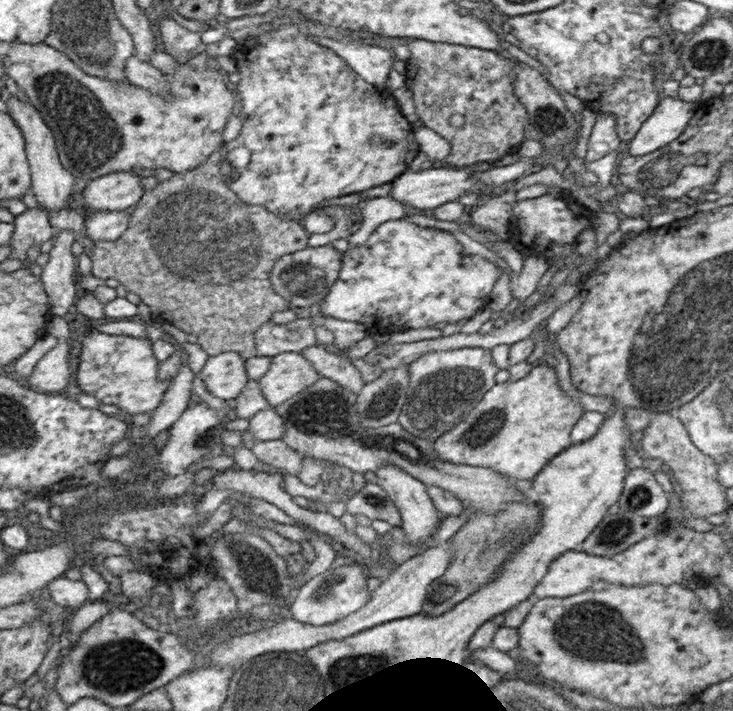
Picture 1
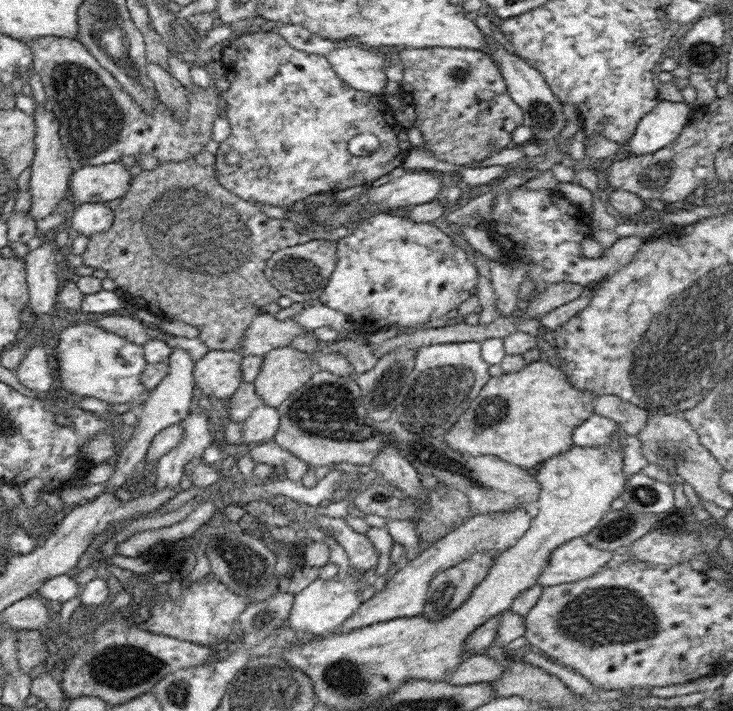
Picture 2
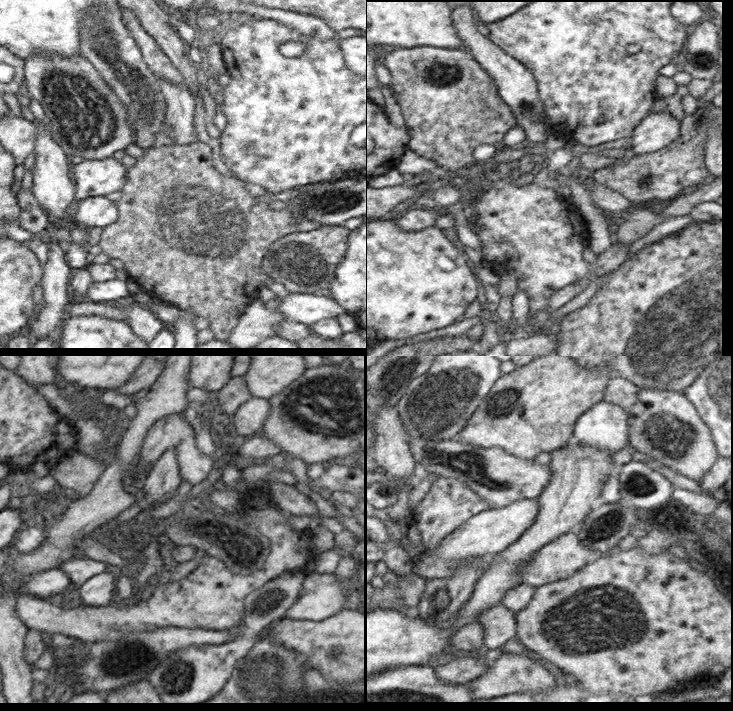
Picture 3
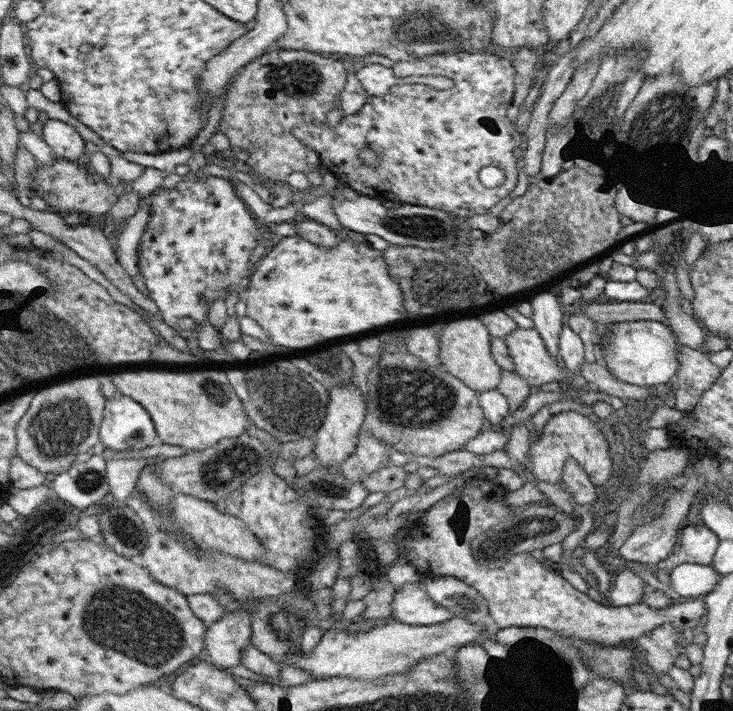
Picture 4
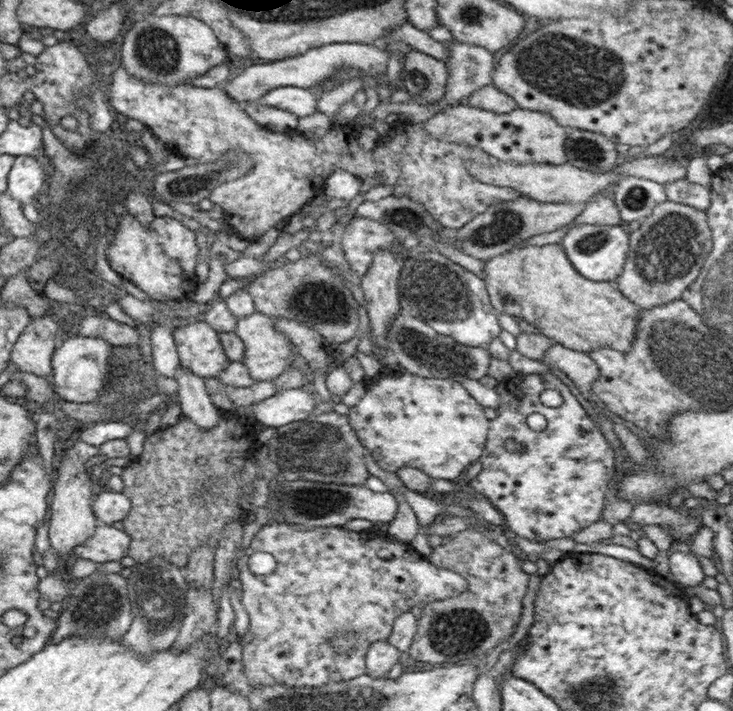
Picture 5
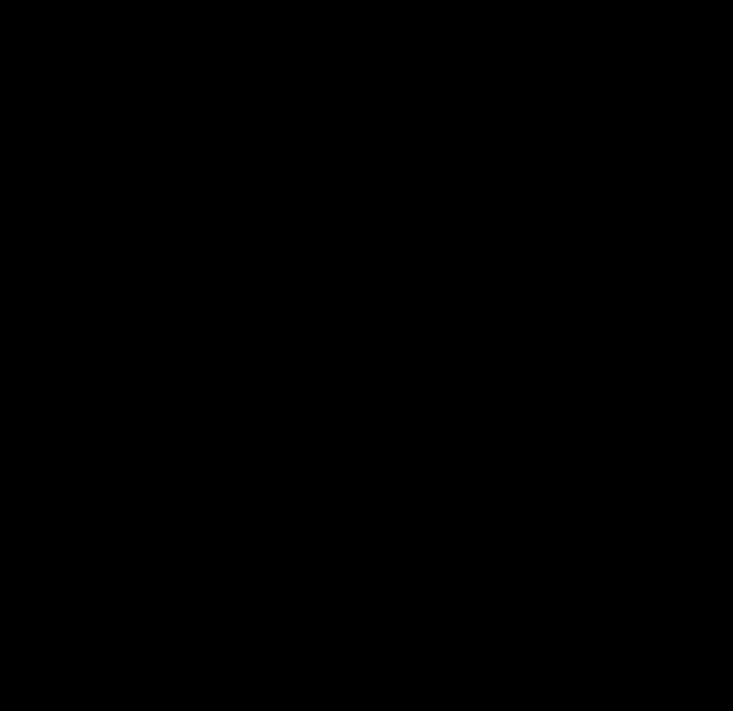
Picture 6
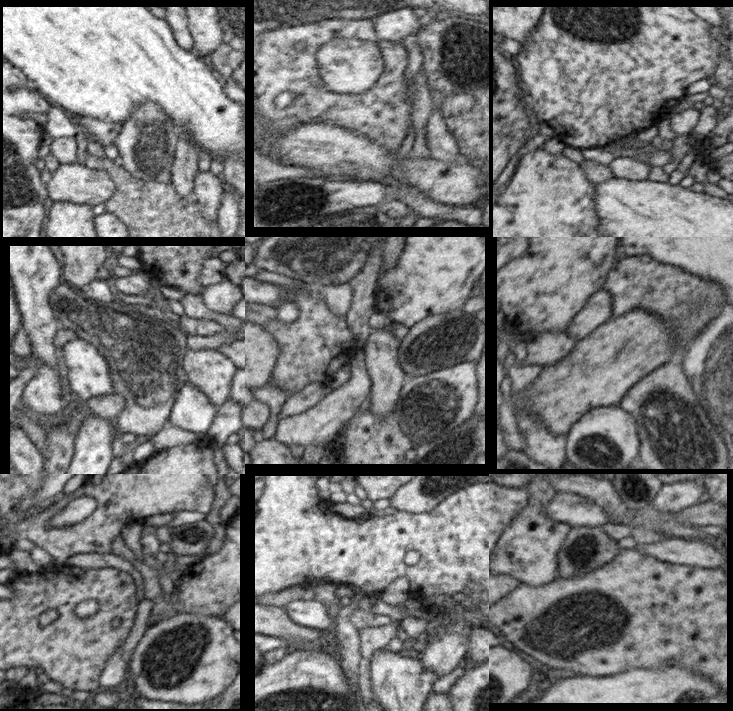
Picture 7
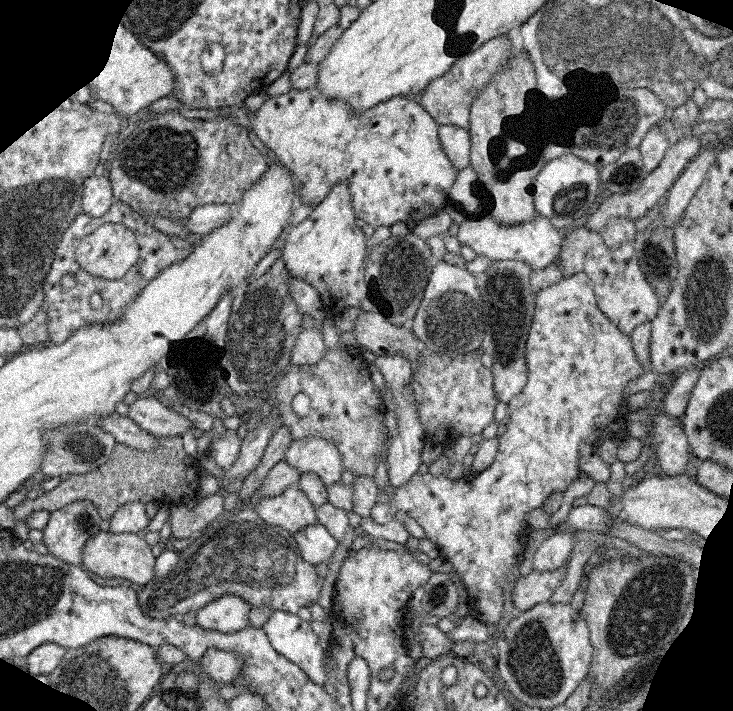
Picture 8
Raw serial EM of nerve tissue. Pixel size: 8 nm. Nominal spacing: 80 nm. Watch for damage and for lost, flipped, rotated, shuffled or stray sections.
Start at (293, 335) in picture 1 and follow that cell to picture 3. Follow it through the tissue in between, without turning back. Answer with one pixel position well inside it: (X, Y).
(257, 324)

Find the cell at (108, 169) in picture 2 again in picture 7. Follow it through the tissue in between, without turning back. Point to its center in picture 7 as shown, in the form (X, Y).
(71, 183)

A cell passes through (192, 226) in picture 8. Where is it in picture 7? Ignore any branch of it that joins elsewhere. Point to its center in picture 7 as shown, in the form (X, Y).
(443, 146)

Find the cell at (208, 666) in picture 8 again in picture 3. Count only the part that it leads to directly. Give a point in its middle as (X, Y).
(35, 368)

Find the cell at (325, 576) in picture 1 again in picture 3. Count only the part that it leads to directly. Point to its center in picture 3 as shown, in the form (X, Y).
(322, 596)

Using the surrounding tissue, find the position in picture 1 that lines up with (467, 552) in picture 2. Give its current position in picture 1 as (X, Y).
(461, 559)

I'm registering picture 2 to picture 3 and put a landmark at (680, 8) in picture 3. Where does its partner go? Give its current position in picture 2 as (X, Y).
(683, 2)

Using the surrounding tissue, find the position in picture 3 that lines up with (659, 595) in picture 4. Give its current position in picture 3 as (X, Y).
(70, 596)

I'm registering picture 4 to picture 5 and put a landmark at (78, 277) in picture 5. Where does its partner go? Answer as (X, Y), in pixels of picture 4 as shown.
(652, 440)

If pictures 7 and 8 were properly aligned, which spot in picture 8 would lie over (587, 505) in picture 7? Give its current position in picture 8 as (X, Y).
(617, 226)

